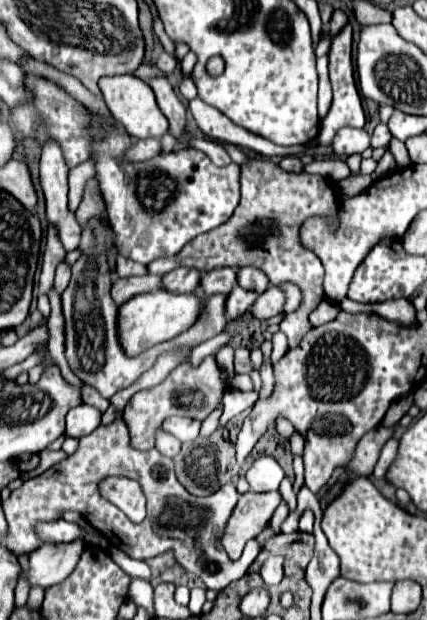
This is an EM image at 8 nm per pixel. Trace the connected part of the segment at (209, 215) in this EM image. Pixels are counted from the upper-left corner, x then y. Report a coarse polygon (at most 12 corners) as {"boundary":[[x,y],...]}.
{"boundary":[[94,109],[90,157],[118,255],[148,265],[226,223],[240,167],[142,163]]}

